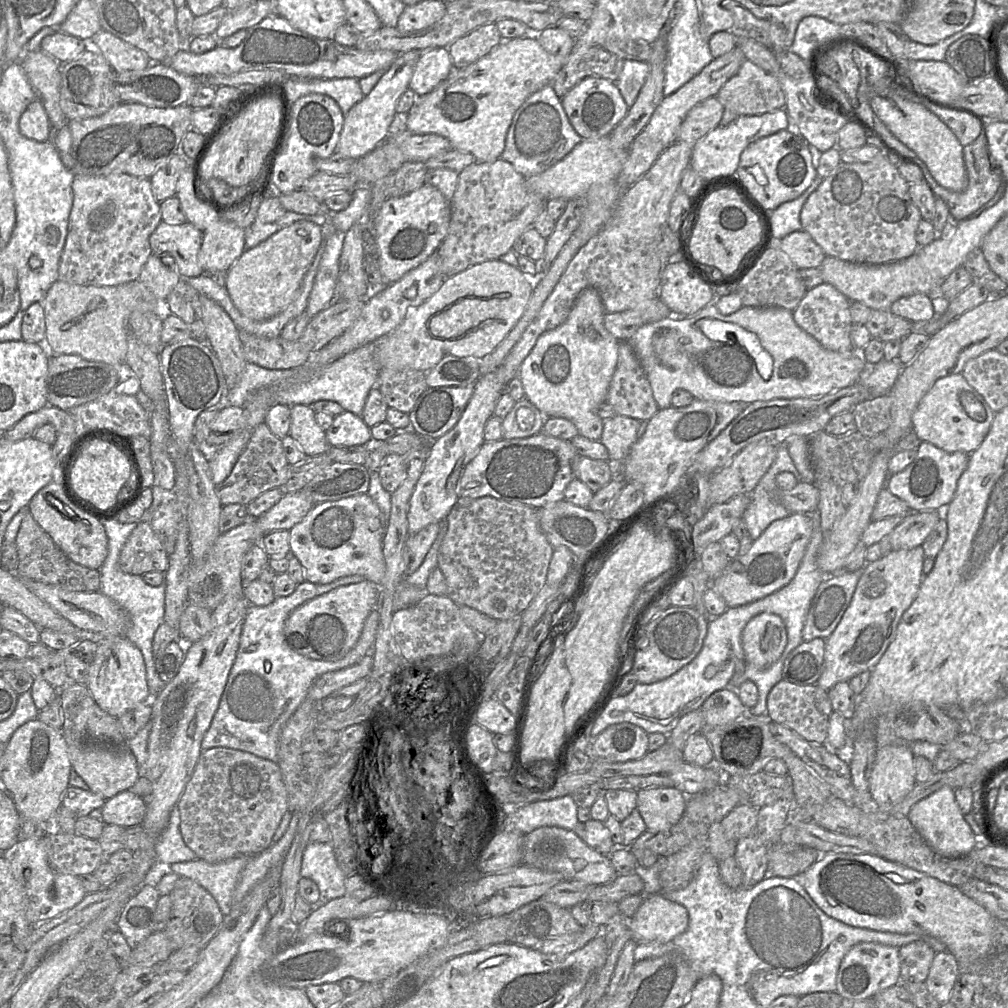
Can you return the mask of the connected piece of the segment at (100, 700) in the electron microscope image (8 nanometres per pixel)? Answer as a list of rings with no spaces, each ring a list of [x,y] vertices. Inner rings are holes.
[[[125,636],[104,638],[97,646],[94,660],[89,667],[86,686],[99,707],[119,718],[139,704],[150,702],[146,666],[140,649]]]

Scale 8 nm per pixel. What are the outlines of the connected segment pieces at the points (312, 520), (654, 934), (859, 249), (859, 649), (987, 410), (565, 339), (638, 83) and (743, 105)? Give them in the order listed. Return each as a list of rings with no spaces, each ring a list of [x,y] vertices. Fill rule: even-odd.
[[[367,494],[354,495],[337,501],[315,504],[301,522],[289,530],[290,554],[295,556],[304,570],[305,581],[327,584],[349,575],[360,575],[381,588],[385,575],[383,540],[388,520]]]
[[[661,894],[645,895],[635,915],[629,920],[630,938],[637,943],[668,943],[688,927],[689,917],[684,906],[665,899]]]
[[[880,150],[869,162],[840,162],[804,203],[800,212],[802,229],[811,235],[826,256],[865,264],[883,264],[906,259],[918,251],[915,234],[922,220],[908,189],[909,183],[900,175],[897,166],[889,161],[886,150]]]
[[[923,548],[891,550],[863,567],[851,602],[832,634],[825,640],[824,664],[818,687],[829,691],[839,682],[871,671],[896,634],[903,613],[917,596],[923,580]]]
[[[951,374],[939,378],[921,399],[912,416],[913,431],[922,441],[947,452],[971,454],[987,436],[994,417],[995,412],[963,375]]]
[[[594,288],[585,289],[575,300],[567,320],[538,338],[518,372],[525,398],[534,404],[545,417],[566,418],[572,421],[577,427],[578,435],[592,441],[600,441],[602,436],[604,421],[598,416],[597,408],[606,402],[619,355],[620,341],[605,328],[605,315],[606,311],[598,291]]]
[[[624,60],[623,70],[615,84],[629,108],[635,103],[649,71],[648,62]]]
[[[746,59],[738,73],[730,78],[720,89],[716,97],[725,110],[737,115],[759,115],[785,107],[785,93],[776,77]]]

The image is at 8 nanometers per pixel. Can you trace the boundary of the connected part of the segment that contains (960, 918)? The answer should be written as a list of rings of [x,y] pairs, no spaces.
[[[834,852],[821,854],[798,879],[815,904],[828,916],[859,928],[934,937],[945,944],[946,950],[955,956],[959,965],[967,965],[1007,949],[1001,947],[994,938],[1000,920],[966,896],[959,887],[880,856]]]

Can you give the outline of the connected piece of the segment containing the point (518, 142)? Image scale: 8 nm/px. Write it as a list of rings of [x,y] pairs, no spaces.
[[[548,84],[531,94],[514,113],[500,158],[527,178],[553,166],[582,140],[567,117],[561,98]]]

